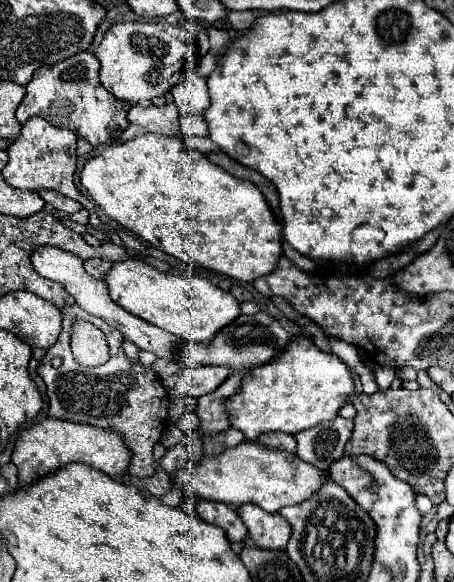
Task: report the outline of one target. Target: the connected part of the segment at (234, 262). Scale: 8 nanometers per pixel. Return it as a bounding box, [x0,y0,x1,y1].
[80,132,282,282]

